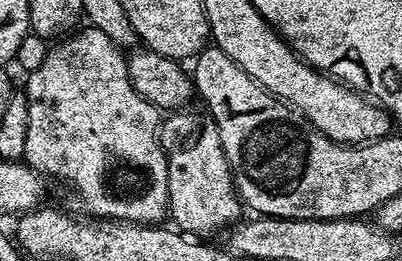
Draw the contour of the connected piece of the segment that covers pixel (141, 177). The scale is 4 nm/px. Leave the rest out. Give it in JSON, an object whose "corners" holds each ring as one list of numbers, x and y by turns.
{"corners":[[90,24,76,29,70,36,56,41,48,49,45,60,41,60,41,68,30,71,25,87,27,96,27,107,29,108,29,136,25,136,25,152,23,158,28,166,38,170,40,174,48,179,56,178,59,182,71,186,73,193,79,197,79,202,83,205,82,213,95,220,114,220,117,222,137,222,140,224,159,224,164,221,167,209,167,155,163,153,162,146,159,145,159,127,161,125,161,112,149,100,145,100,133,88,129,80,127,71,127,59,124,51,105,36,96,26]]}

